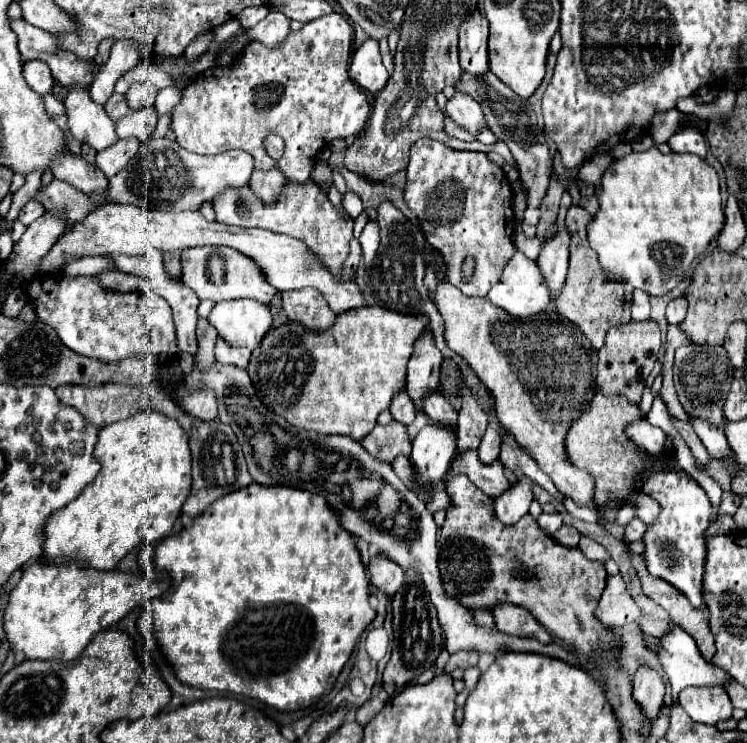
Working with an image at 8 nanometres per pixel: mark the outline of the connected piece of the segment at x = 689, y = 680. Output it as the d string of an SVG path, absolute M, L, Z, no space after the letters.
M670 621L668 633L662 635L662 637L658 637L658 641L660 641L660 649L656 651L656 655L658 655L658 661L660 661L660 665L662 665L668 681L672 685L674 699L678 697L678 693L684 687L690 687L690 685L720 685L720 687L726 687L730 675L724 673L724 669L714 667L712 663L704 661L702 655L700 655L700 651L698 651L698 647L696 647L696 643L694 643L694 639L682 627L678 627L676 623Z

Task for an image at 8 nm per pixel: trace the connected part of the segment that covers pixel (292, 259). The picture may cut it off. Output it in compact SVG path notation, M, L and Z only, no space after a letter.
M104 204L96 209L96 213L92 213L92 217L88 217L88 221L84 221L84 225L80 225L80 229L72 229L60 241L56 241L52 251L42 261L42 271L46 273L62 265L62 261L82 259L90 255L146 255L152 249L178 251L178 249L190 249L190 247L202 247L202 245L228 245L232 249L238 249L262 269L264 277L278 291L302 289L308 285L320 289L328 305L338 315L364 305L362 294L354 281L344 283L340 279L334 279L326 269L322 269L324 265L320 265L318 257L294 237L274 233L268 229L244 229L244 227L224 225L218 221L206 221L200 211L164 213L164 211L152 211L152 209L130 204Z

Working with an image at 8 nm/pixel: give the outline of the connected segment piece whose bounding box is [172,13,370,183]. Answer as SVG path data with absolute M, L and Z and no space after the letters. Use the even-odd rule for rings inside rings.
M338 13L324 15L304 25L300 31L290 33L274 49L268 49L260 43L248 43L236 63L224 67L222 71L206 69L182 89L182 99L174 107L172 123L178 145L182 145L186 151L202 155L218 155L228 149L242 149L254 157L254 169L270 171L272 167L278 167L286 175L286 179L304 183L314 169L318 151L338 137L346 139L360 135L370 117L368 95L348 77L352 51L352 25ZM266 133L278 133L286 143L284 155L278 161L270 159L262 147L262 139Z

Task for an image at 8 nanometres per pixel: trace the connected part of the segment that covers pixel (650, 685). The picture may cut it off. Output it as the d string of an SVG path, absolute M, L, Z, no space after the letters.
M642 667L632 683L632 697L638 703L638 707L644 711L644 715L650 717L650 721L658 719L658 713L664 705L664 683L660 675L650 667Z

